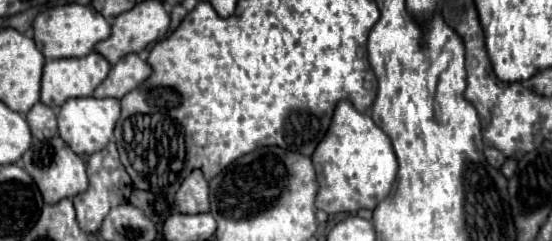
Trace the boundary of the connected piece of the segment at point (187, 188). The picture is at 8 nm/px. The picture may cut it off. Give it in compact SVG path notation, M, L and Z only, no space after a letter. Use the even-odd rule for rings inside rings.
M195 169L179 187L175 197L175 207L179 213L205 213L209 211L209 185L199 169Z

